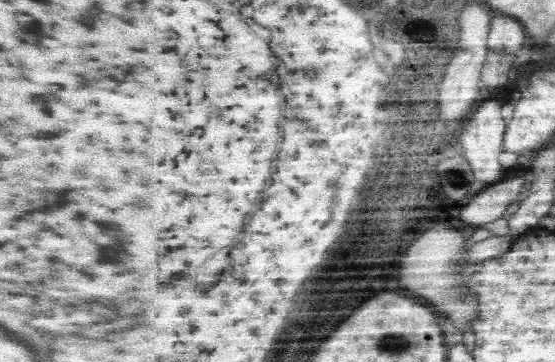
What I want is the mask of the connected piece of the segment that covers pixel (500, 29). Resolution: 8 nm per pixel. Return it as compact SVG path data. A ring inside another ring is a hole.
M494 16L489 47L493 52L516 55L527 40L527 29L521 21L511 16Z

